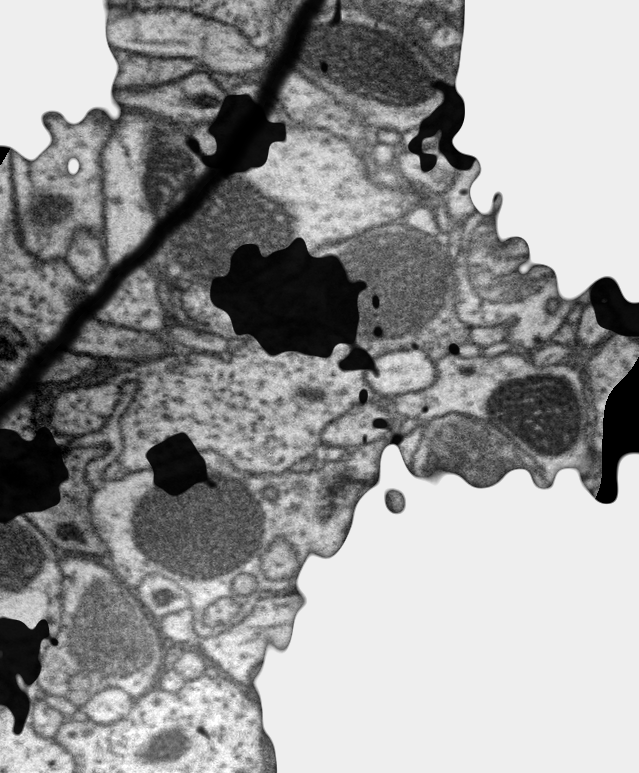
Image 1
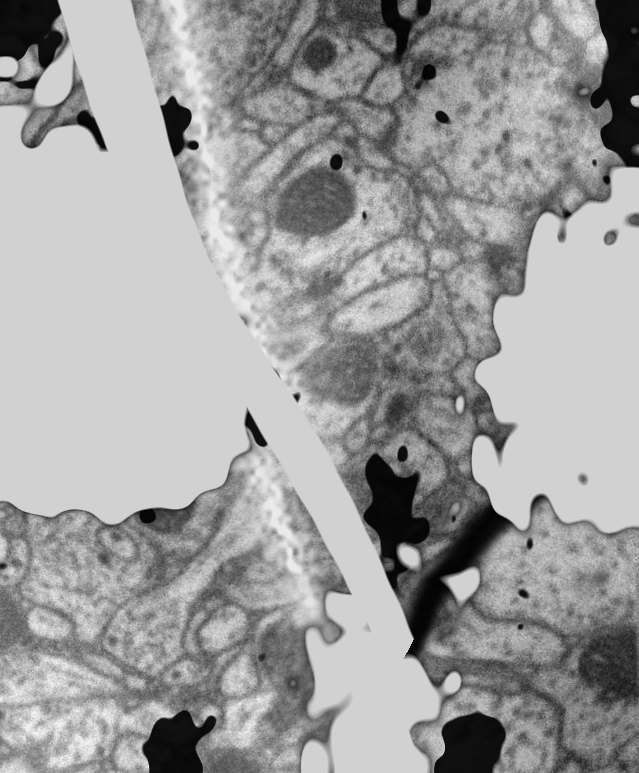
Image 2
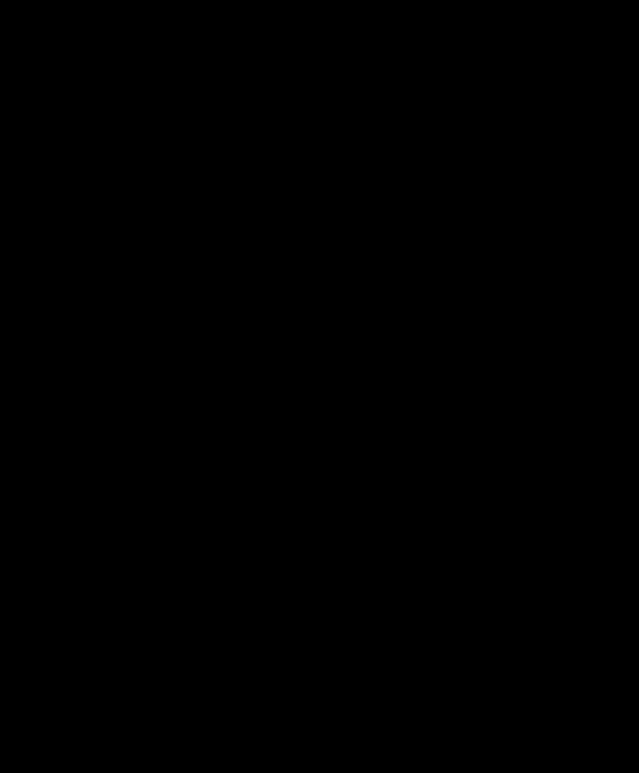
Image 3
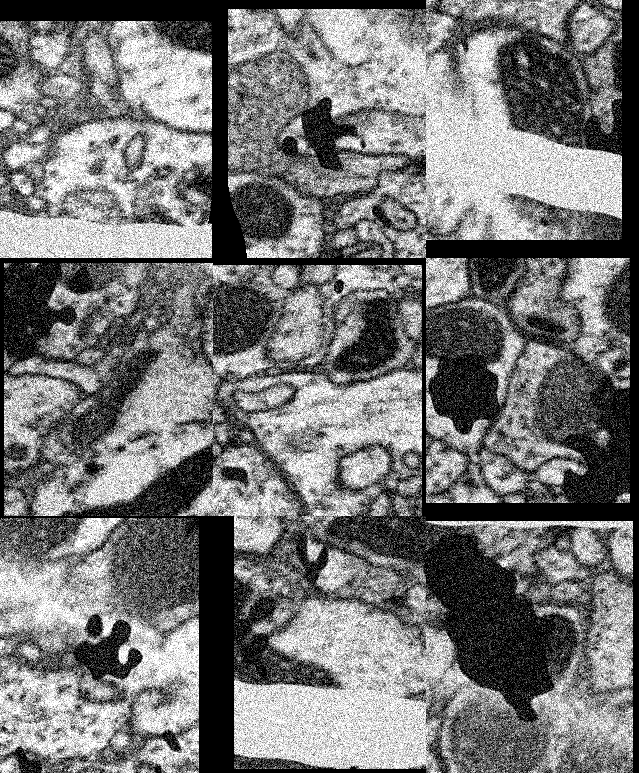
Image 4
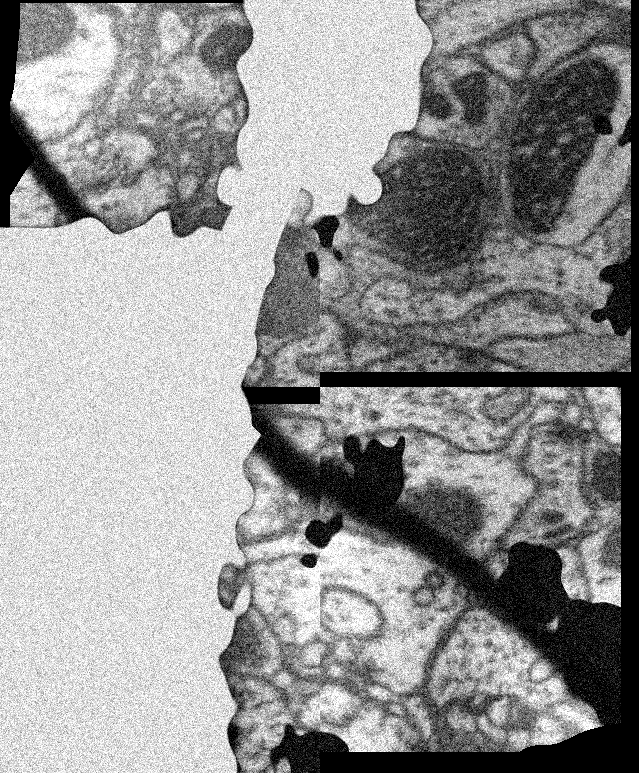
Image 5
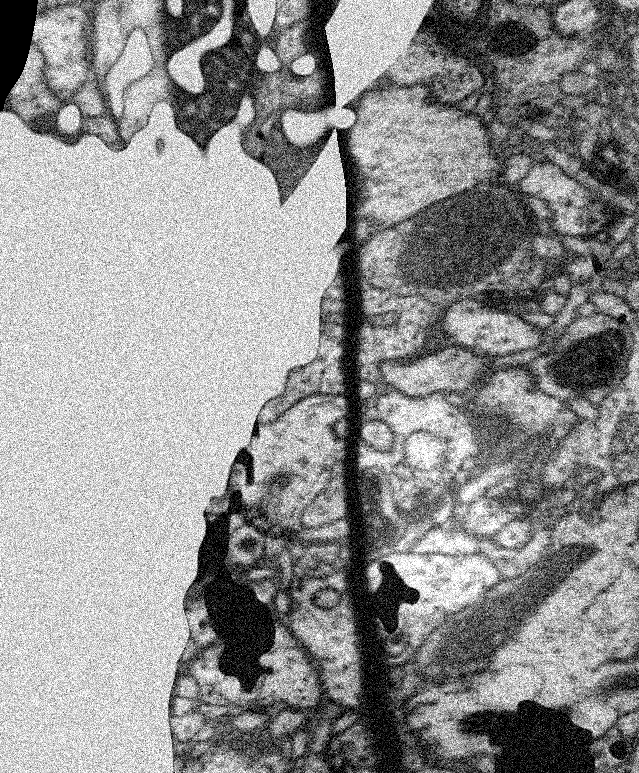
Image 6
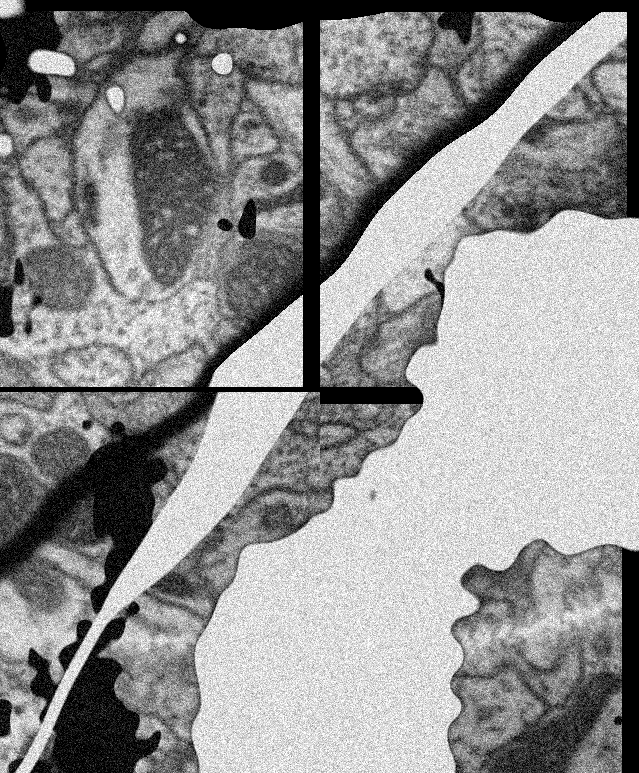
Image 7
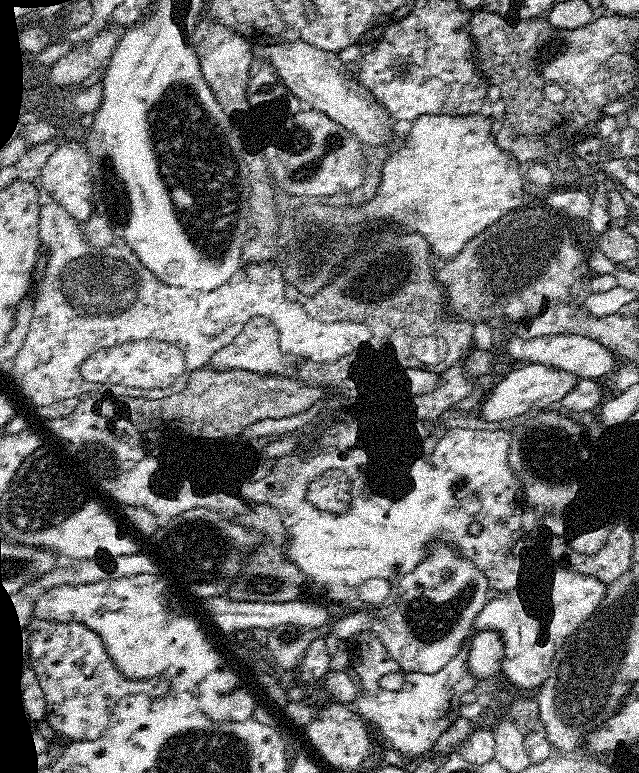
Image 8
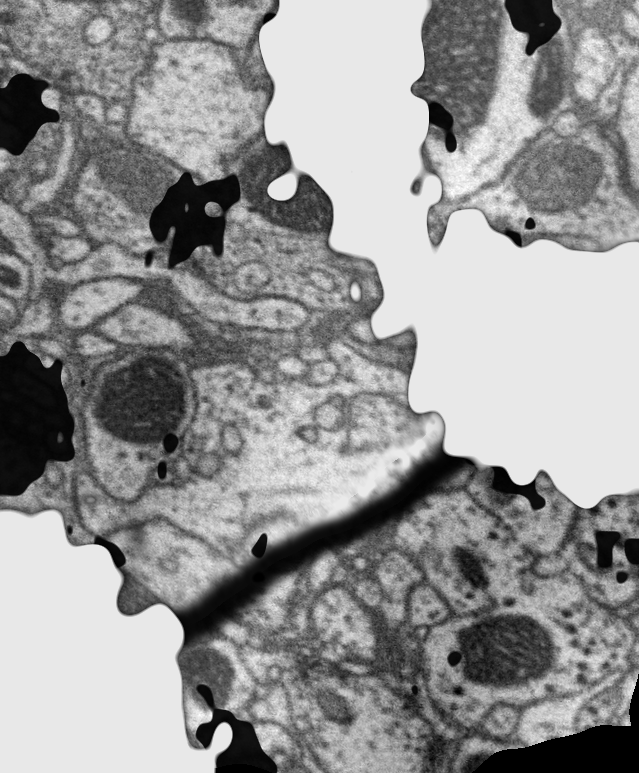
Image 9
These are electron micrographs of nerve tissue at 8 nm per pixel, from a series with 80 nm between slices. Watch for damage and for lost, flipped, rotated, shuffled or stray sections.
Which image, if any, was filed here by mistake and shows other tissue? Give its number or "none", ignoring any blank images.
2

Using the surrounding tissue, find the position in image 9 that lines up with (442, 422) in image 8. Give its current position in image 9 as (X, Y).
(253, 356)

